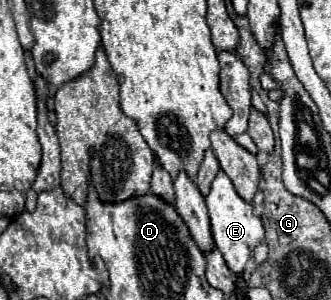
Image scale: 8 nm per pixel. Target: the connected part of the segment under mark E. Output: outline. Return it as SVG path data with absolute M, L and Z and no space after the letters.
M220 170L212 182L212 190L210 194L206 196L206 206L208 206L208 212L210 212L210 224L212 224L212 236L214 236L214 242L216 242L216 248L222 252L228 268L240 276L248 264L248 260L252 258L254 254L254 248L264 240L264 226L260 222L258 216L252 214L252 204L244 202L230 178Z

